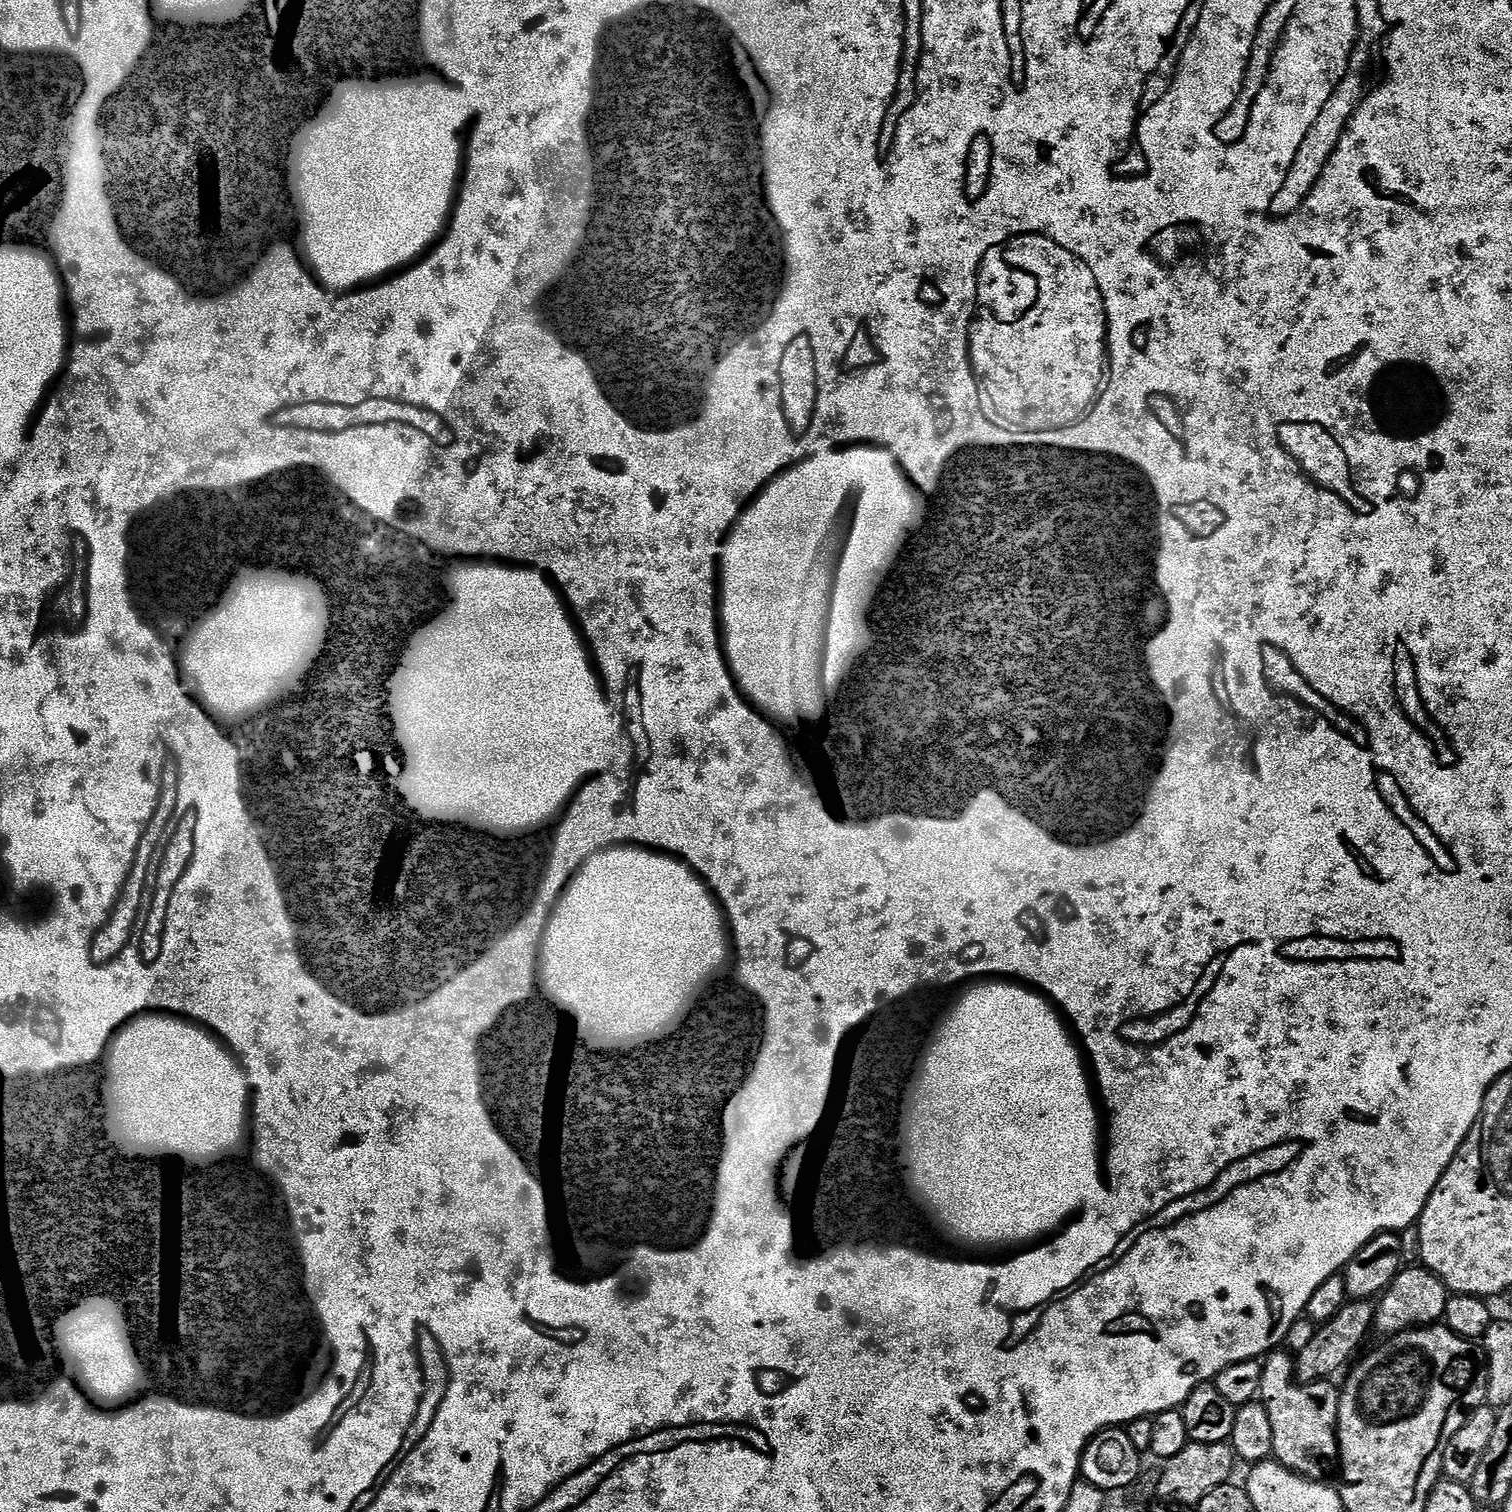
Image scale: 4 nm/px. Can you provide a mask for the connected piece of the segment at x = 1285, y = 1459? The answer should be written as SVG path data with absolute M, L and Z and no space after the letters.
M1284 1350L1267 1353L1262 1363L1259 1399L1266 1406L1266 1414L1270 1414L1270 1426L1274 1430L1274 1460L1308 1480L1327 1481L1327 1476L1338 1468L1336 1427L1340 1388L1332 1385L1331 1379L1316 1380L1312 1384L1297 1382L1290 1375L1294 1368L1293 1357Z

